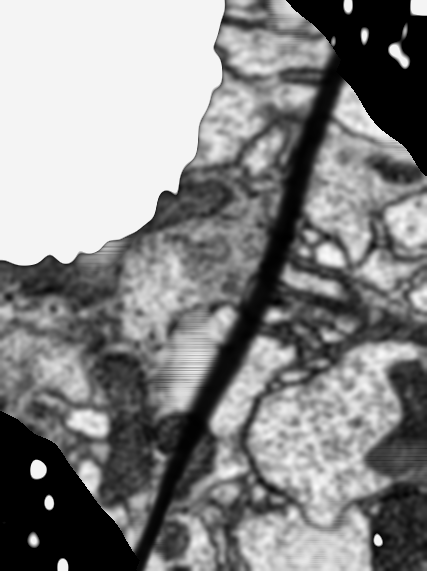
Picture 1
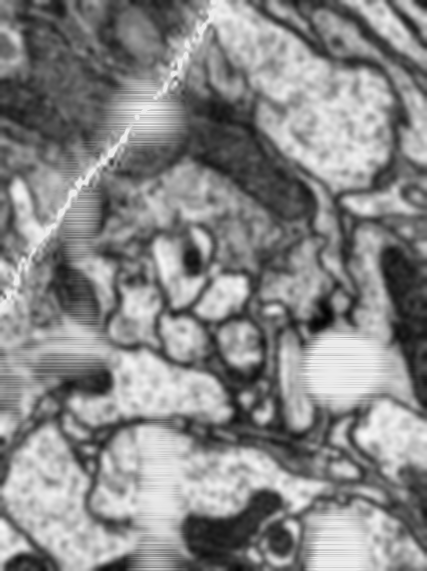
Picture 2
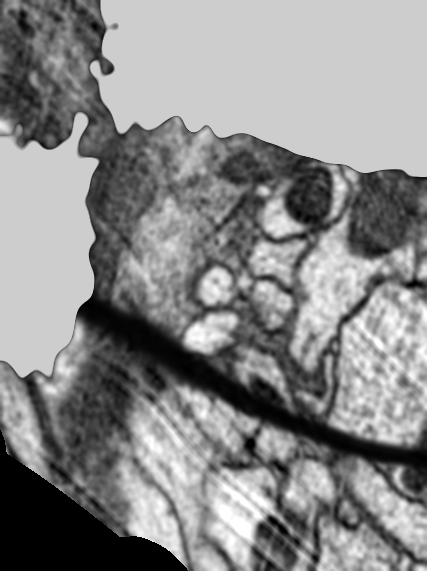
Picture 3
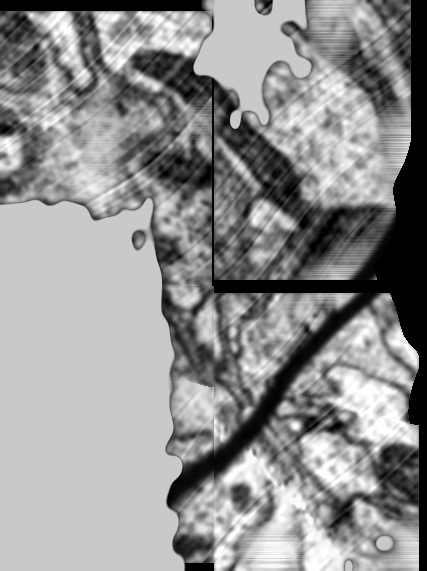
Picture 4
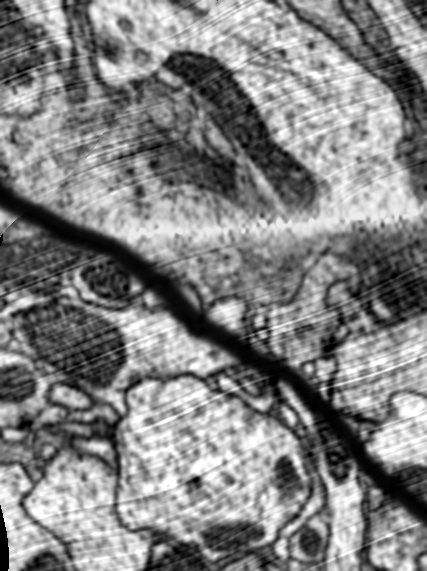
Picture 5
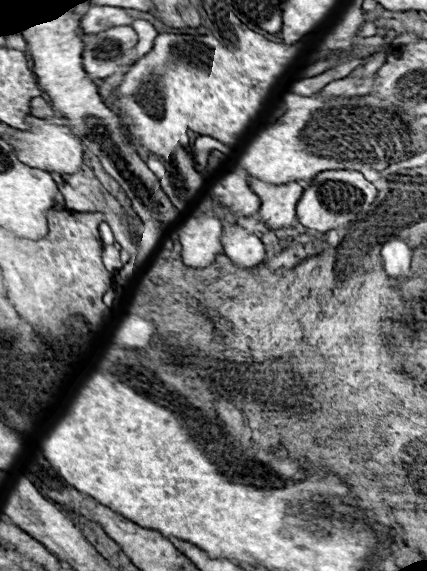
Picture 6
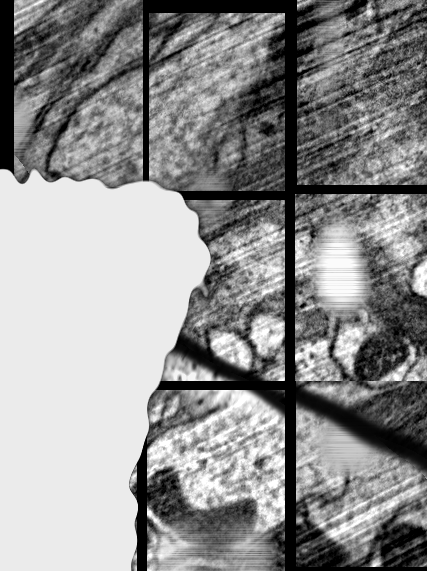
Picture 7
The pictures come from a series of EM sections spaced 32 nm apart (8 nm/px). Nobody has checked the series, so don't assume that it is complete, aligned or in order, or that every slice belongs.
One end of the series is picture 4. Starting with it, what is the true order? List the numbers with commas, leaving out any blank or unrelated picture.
4, 5, 6, 3, 7, 1, 2

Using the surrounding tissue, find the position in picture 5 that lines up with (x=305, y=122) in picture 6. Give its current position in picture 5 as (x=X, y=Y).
(x=117, y=371)

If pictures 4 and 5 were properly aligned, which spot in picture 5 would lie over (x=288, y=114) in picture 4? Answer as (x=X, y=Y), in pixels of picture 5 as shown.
(x=315, y=125)

